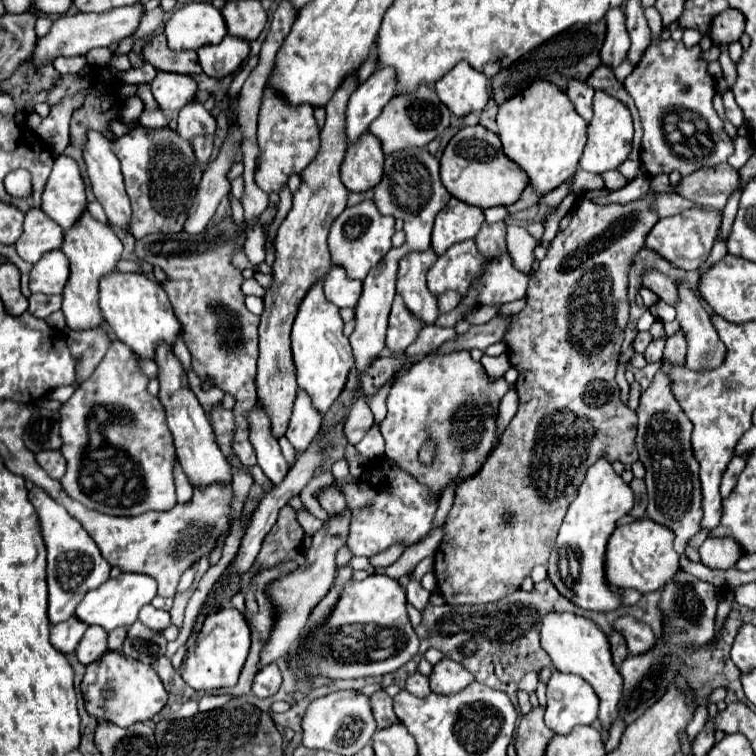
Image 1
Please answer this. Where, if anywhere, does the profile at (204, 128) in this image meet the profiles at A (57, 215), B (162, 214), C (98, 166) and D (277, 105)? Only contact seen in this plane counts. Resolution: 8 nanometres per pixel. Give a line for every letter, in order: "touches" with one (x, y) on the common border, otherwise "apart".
A: apart
B: touches (180, 135)
C: apart
D: apart

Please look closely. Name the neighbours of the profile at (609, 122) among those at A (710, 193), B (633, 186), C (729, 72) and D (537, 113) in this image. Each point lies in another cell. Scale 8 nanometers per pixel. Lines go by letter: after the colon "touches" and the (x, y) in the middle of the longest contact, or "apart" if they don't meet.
A: apart
B: apart
C: apart
D: touches (584, 145)

